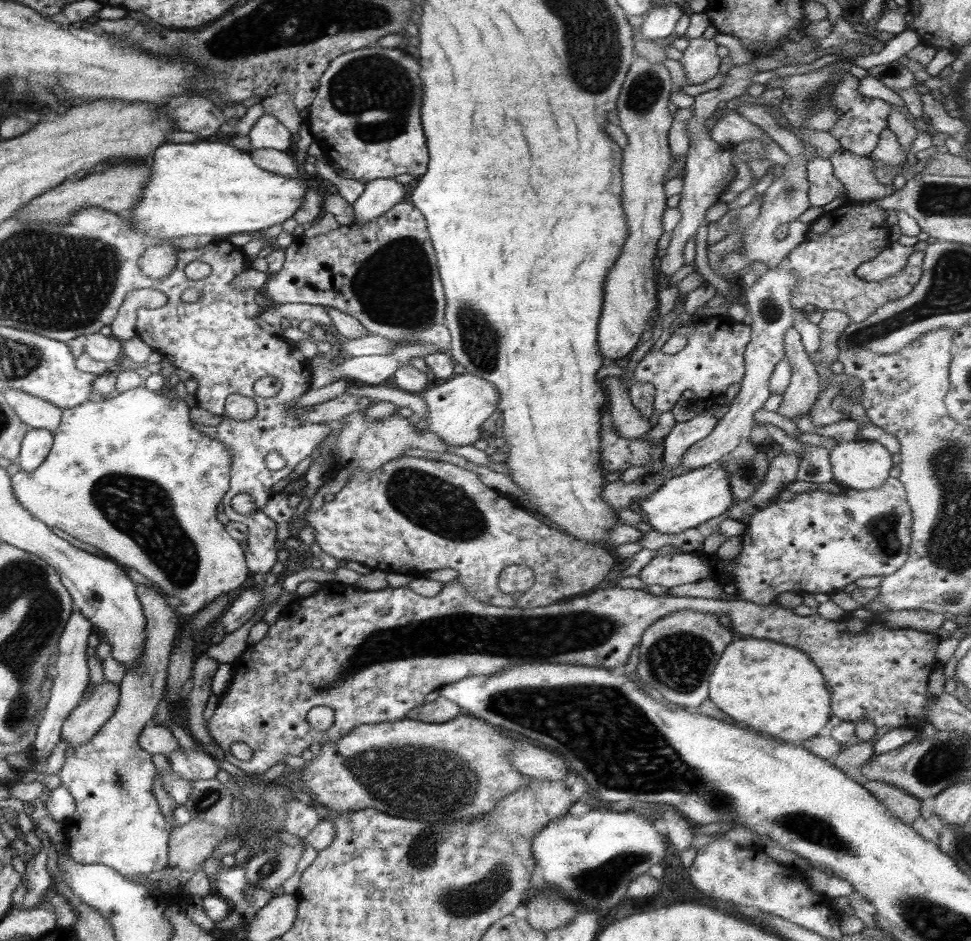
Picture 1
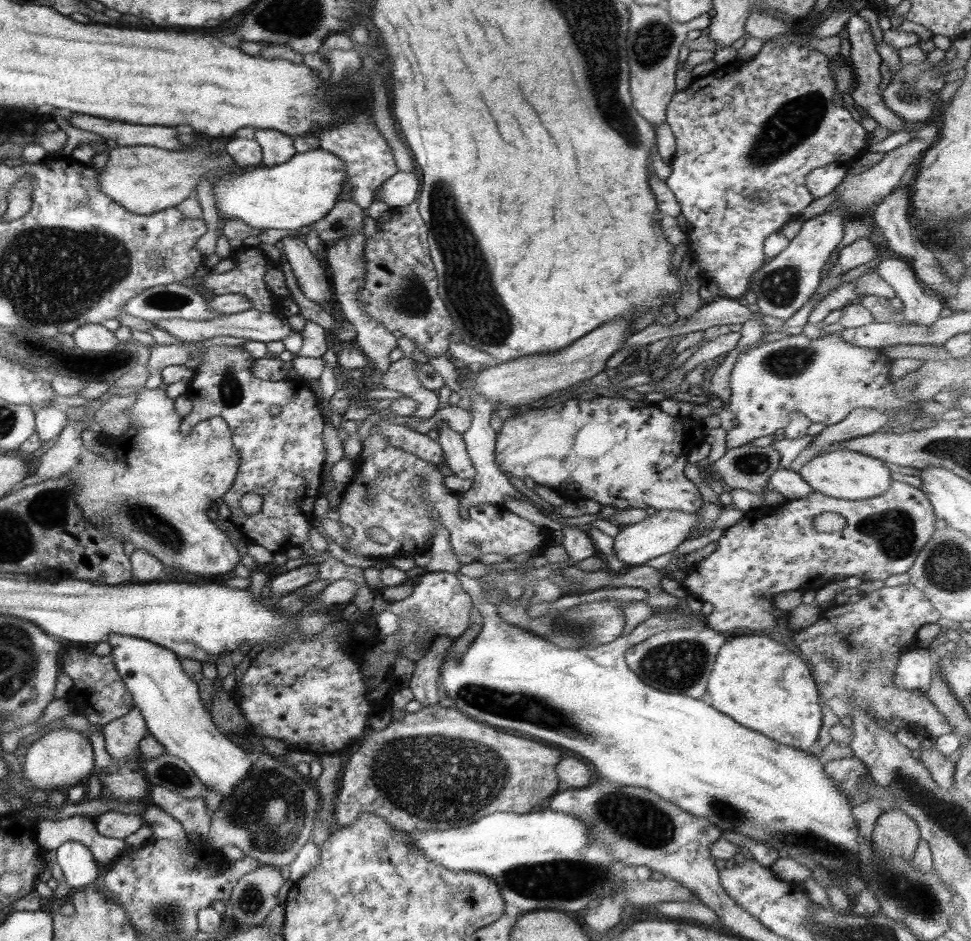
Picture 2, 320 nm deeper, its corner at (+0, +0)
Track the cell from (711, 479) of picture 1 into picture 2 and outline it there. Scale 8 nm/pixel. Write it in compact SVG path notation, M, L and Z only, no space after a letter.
M701 508L694 514L678 510L658 510L654 515L636 524L624 526L614 539L614 554L616 558L626 564L626 567L644 565L648 560L672 552L676 547L686 540L691 529L698 529Z

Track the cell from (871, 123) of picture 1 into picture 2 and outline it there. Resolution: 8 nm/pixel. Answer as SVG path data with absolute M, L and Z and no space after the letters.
M777 38L767 39L762 50L757 56L747 61L739 60L723 67L715 68L705 76L694 77L686 83L682 90L676 90L666 109L666 121L670 125L672 134L676 139L676 151L670 165L672 172L666 180L676 200L680 203L681 213L687 220L685 230L687 243L692 258L696 260L700 268L700 278L703 282L716 282L718 290L722 290L728 299L738 299L749 290L750 278L762 268L768 261L764 255L764 241L772 233L780 232L780 229L791 220L798 219L800 213L815 198L806 188L806 175L815 168L823 167L832 163L851 164L865 151L868 151L868 132L862 127L857 114L848 106L835 100L838 95L837 84L828 68L829 58L814 48L806 48L798 42L791 44L778 44Z

